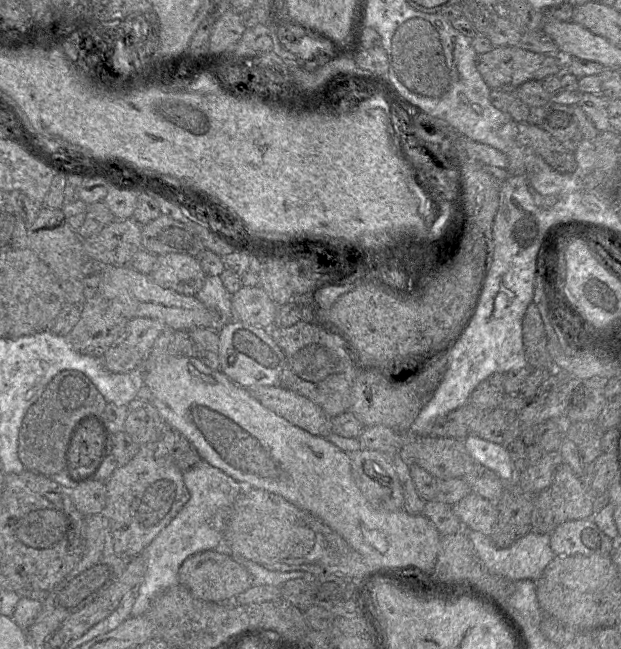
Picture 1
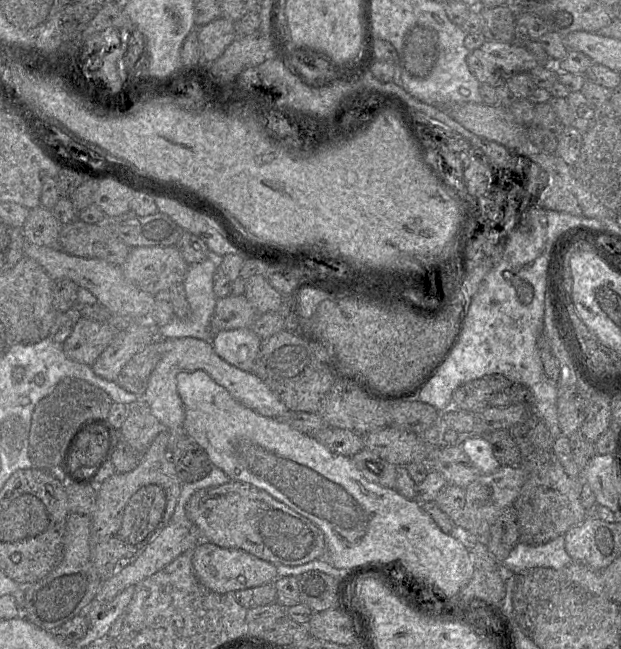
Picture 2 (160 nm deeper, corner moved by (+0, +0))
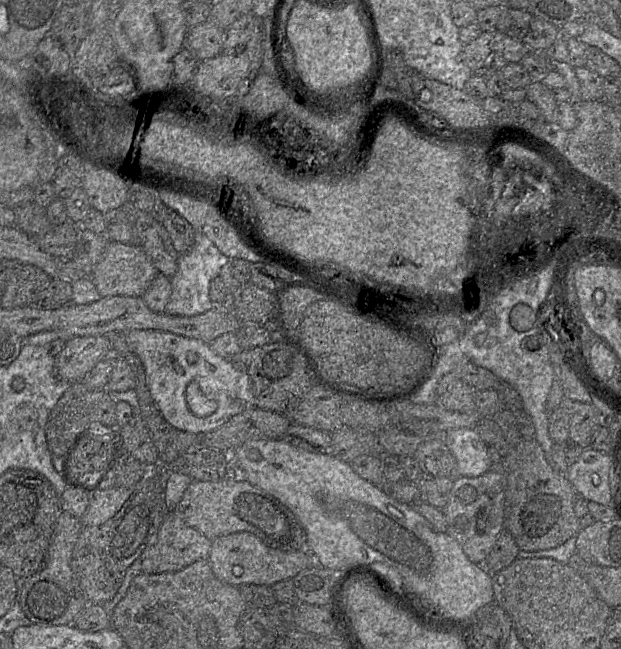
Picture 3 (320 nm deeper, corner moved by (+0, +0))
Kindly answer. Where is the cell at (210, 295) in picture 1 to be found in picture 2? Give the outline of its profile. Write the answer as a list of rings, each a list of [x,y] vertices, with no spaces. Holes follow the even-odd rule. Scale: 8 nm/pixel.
[[[213,256],[203,262],[189,265],[183,286],[191,308],[191,316],[188,320],[180,320],[174,316],[167,325],[155,328],[157,338],[211,340],[211,318],[218,300],[213,290],[216,268],[217,259]]]

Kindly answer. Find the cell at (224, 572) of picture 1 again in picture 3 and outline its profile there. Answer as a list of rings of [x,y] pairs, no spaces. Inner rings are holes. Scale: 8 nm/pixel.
[[[246,531],[213,539],[208,561],[218,579],[237,587],[246,584],[272,586],[279,581],[292,579],[302,570],[314,565],[314,558],[306,549],[285,551],[273,548],[255,534]]]

